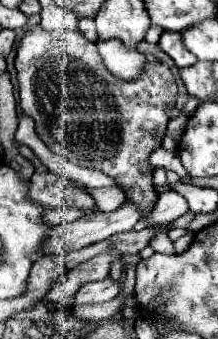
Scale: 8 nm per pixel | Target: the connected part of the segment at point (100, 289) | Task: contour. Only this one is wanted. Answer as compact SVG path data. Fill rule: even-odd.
M105 278L105 280L99 280L99 282L89 282L89 284L85 284L77 290L77 296L75 296L73 304L109 302L117 296L117 292L119 292L119 284L113 282L111 278Z

